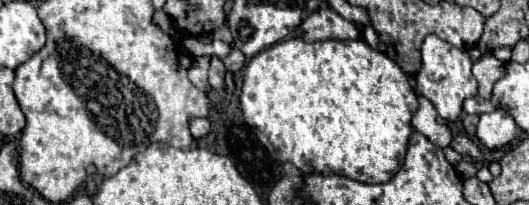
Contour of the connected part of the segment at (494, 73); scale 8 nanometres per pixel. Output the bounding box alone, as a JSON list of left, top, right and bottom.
[473,53,505,98]

